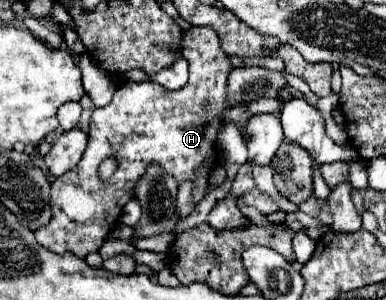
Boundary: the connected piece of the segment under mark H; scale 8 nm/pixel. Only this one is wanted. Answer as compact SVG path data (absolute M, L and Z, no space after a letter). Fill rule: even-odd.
M190 27L188 31L182 31L182 41L178 47L174 47L176 53L180 53L188 63L190 63L190 83L186 83L184 89L180 91L166 91L158 83L134 83L126 81L120 83L112 101L106 107L100 107L92 115L90 123L90 133L88 133L88 147L80 159L80 163L64 173L62 177L52 181L52 195L50 195L50 207L52 207L52 219L46 227L40 227L36 231L36 241L44 245L46 249L62 255L62 253L74 253L76 257L84 259L88 253L98 251L104 243L104 237L114 229L116 219L122 213L122 207L134 199L134 185L136 181L146 173L146 167L150 163L160 165L166 169L168 175L176 179L178 185L184 181L194 181L196 171L202 167L212 169L218 163L218 133L226 123L234 123L242 137L246 137L246 123L250 121L252 113L248 111L246 103L236 103L228 105L228 91L226 91L226 81L234 65L230 63L230 57L222 51L220 47L220 37L216 35L214 29L210 27ZM114 157L118 161L118 167L110 179L100 179L98 177L98 165ZM78 209L88 209L84 219L78 219L80 213Z

